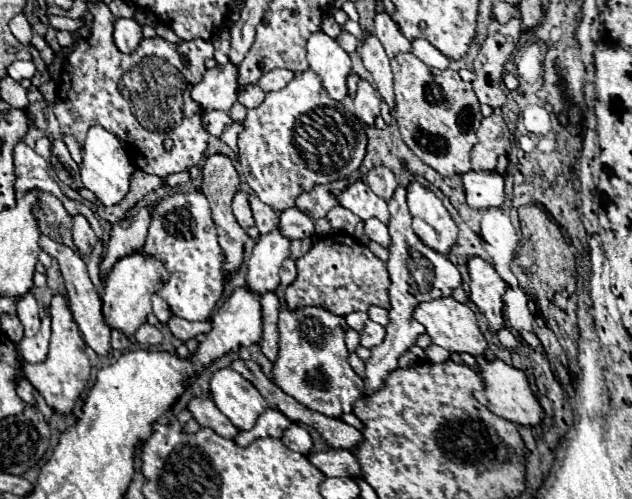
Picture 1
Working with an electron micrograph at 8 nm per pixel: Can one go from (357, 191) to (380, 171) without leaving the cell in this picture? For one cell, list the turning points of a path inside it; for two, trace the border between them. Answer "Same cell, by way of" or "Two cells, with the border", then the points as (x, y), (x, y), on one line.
Two cells, with the border (362, 179), (368, 184), (374, 194), (387, 201)

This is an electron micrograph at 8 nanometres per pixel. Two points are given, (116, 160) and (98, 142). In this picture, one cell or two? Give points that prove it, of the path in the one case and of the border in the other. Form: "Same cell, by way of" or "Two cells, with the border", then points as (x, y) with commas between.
Same cell, by way of (108, 154)

